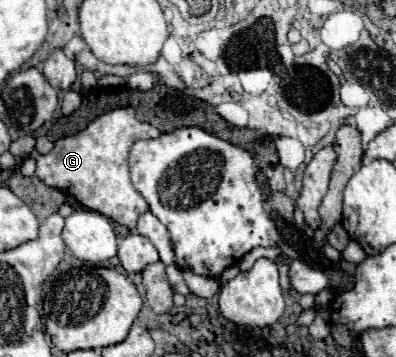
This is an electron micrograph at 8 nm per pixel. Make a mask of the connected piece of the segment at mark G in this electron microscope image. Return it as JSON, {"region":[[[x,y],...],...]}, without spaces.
{"region":[[[131,106],[106,112],[101,118],[93,120],[83,132],[59,138],[49,154],[37,154],[35,176],[49,188],[57,188],[75,196],[77,202],[81,202],[85,208],[95,210],[133,230],[137,218],[145,214],[149,206],[131,184],[127,154],[133,142],[143,138],[157,138],[159,134],[159,128],[153,124],[137,120],[137,114]]]}

